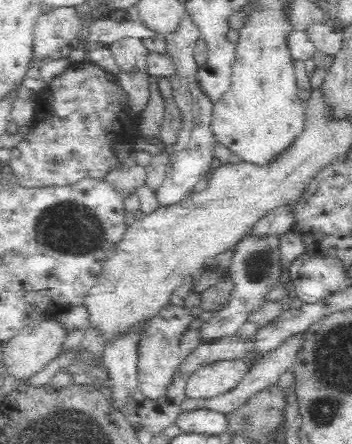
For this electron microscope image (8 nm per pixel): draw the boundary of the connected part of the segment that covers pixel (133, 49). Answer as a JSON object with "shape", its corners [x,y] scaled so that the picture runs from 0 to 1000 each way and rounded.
{"shape":[[[355,81],[324,92],[313,115],[344,158],[355,162],[412,158],[420,117],[403,88]]]}

